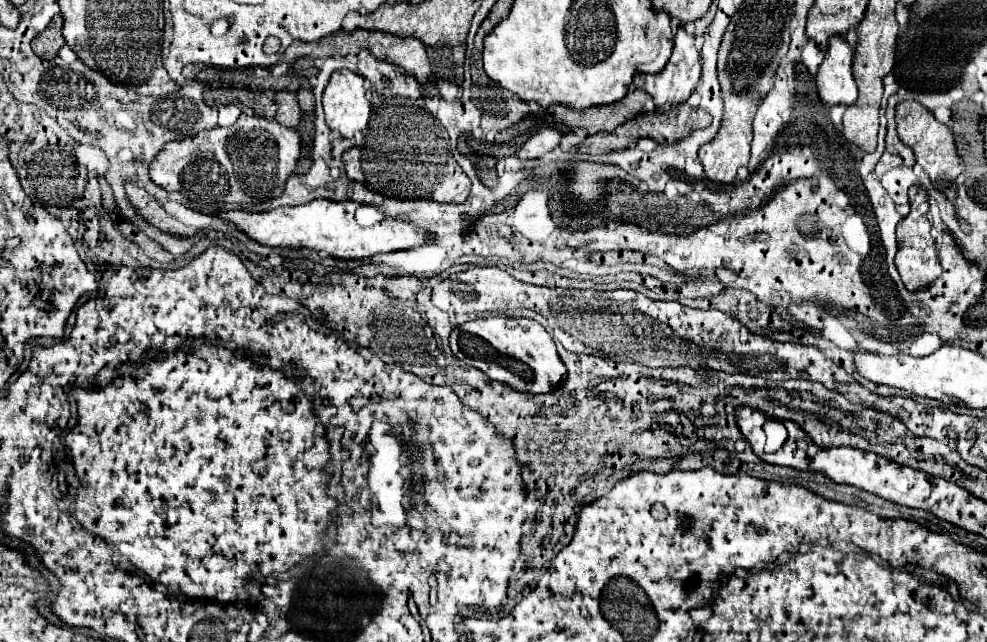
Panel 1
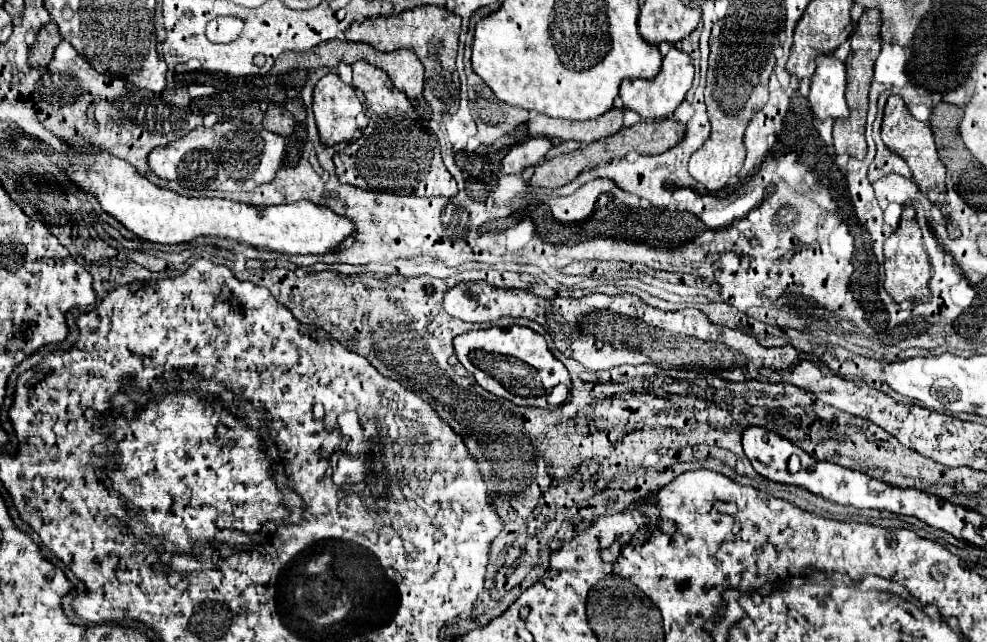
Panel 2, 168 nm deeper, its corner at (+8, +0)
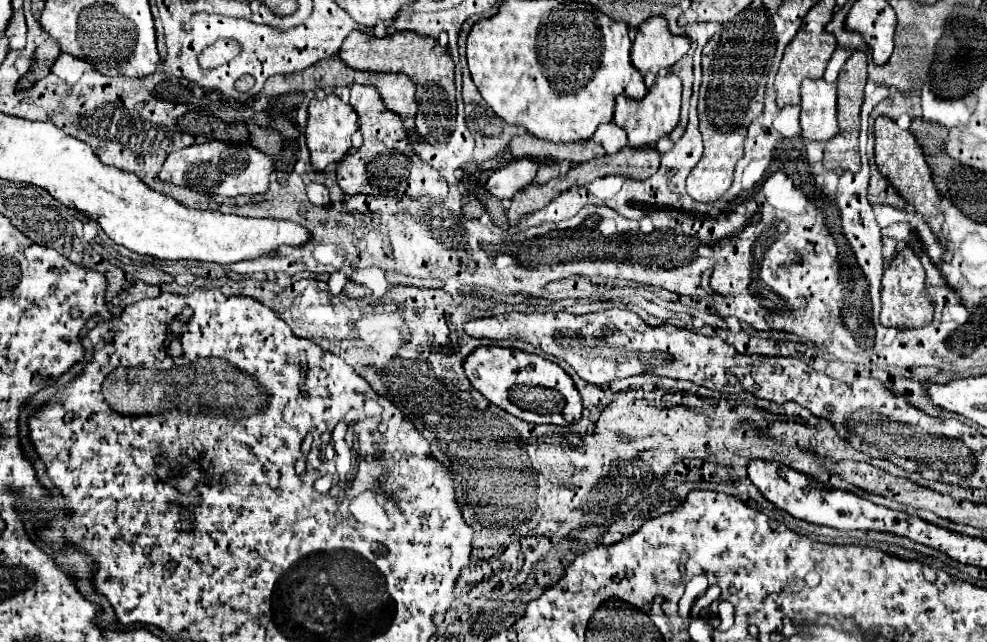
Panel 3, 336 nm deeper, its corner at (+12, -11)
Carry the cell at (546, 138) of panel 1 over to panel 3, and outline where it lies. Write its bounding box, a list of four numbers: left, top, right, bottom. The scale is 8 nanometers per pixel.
[486,159,538,199]

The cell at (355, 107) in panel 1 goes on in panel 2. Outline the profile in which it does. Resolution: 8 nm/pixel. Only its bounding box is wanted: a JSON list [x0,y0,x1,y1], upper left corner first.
[314,74,362,146]

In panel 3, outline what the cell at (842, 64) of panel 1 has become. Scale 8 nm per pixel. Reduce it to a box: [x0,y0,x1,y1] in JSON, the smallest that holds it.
[800,79,838,141]

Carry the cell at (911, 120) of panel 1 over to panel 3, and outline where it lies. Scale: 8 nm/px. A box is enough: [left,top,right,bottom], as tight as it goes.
[874,117,946,247]

